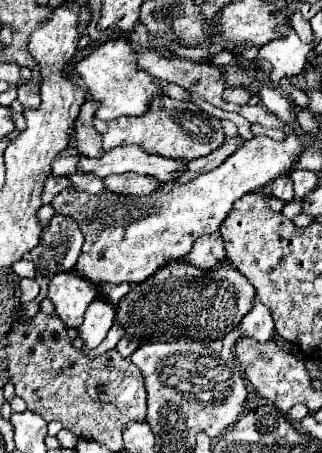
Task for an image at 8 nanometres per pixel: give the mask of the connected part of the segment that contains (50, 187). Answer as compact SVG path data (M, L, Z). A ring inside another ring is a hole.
M50 176L50 178L46 180L46 190L44 190L44 194L42 194L42 202L44 202L44 204L52 202L54 196L56 196L58 192L62 192L64 188L68 188L68 186L70 186L70 178L68 178L68 176Z

